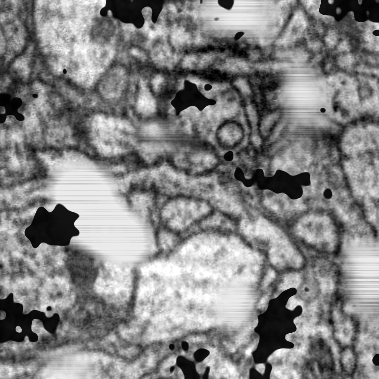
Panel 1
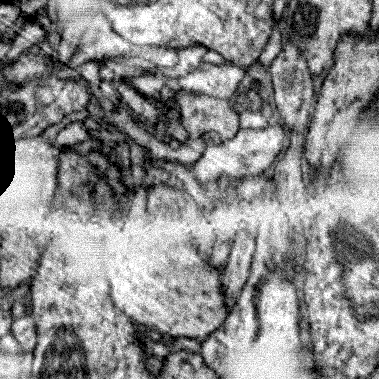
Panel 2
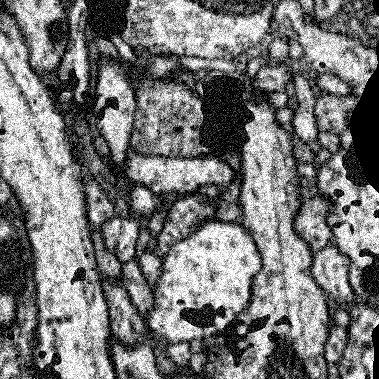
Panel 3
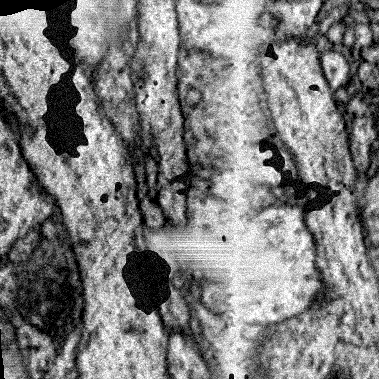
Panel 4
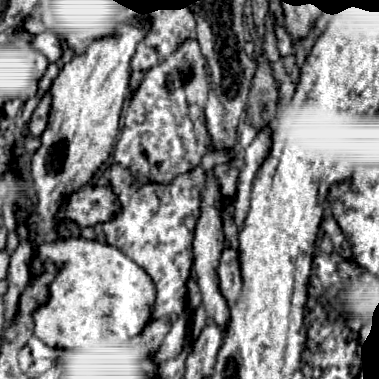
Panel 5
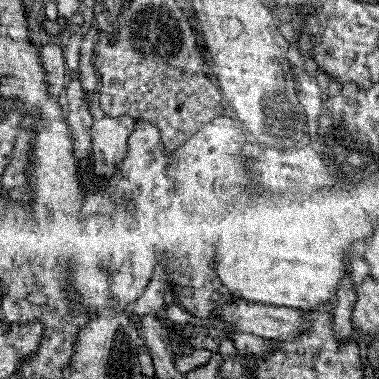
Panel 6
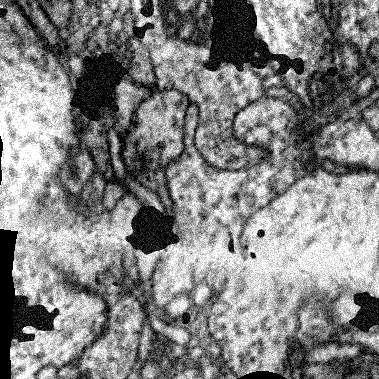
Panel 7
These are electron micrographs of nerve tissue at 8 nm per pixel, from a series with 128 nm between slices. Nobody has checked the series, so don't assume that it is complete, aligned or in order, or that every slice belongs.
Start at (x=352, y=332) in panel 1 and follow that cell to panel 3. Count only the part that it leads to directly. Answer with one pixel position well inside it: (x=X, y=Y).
(x=338, y=337)

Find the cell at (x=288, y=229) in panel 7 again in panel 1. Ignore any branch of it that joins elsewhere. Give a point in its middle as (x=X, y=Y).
(x=197, y=288)

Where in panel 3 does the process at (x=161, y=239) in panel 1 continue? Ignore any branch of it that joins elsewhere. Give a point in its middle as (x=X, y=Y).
(x=151, y=265)

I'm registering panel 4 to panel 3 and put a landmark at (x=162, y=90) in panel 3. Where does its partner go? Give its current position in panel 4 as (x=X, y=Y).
(x=215, y=103)

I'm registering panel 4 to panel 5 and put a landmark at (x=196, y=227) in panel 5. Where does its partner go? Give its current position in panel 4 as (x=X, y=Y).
(x=183, y=212)

